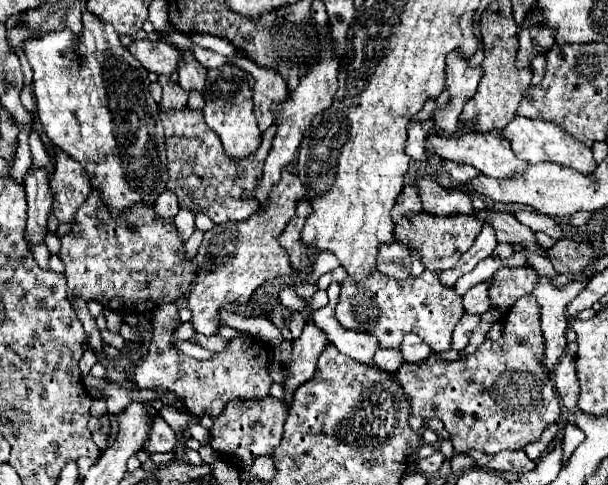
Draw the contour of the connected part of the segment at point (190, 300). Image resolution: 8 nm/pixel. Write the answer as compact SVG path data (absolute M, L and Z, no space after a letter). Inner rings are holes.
M289 172L281 174L279 184L273 186L269 206L265 210L255 212L251 218L243 222L231 222L229 232L217 234L217 230L205 232L199 252L195 256L195 280L187 294L187 306L191 310L191 324L197 334L215 336L221 324L219 310L233 304L245 306L251 294L269 278L277 276L291 276L297 294L303 300L309 300L317 292L316 283L308 283L300 274L293 274L289 256L285 248L277 242L281 232L285 230L287 222L295 216L297 202L305 196L305 188L301 180ZM223 238L223 240L221 240Z

